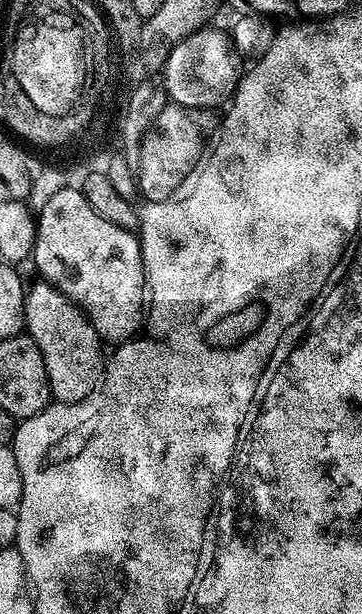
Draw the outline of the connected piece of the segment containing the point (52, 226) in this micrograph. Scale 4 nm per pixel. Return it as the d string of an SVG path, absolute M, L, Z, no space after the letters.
M63 186L50 200L38 209L36 216L36 241L31 263L40 271L41 281L53 284L85 318L92 323L101 341L123 342L133 339L141 331L146 320L146 281L144 259L140 253L140 241L136 232L127 232L114 222L106 222L90 202L86 202L79 187Z

